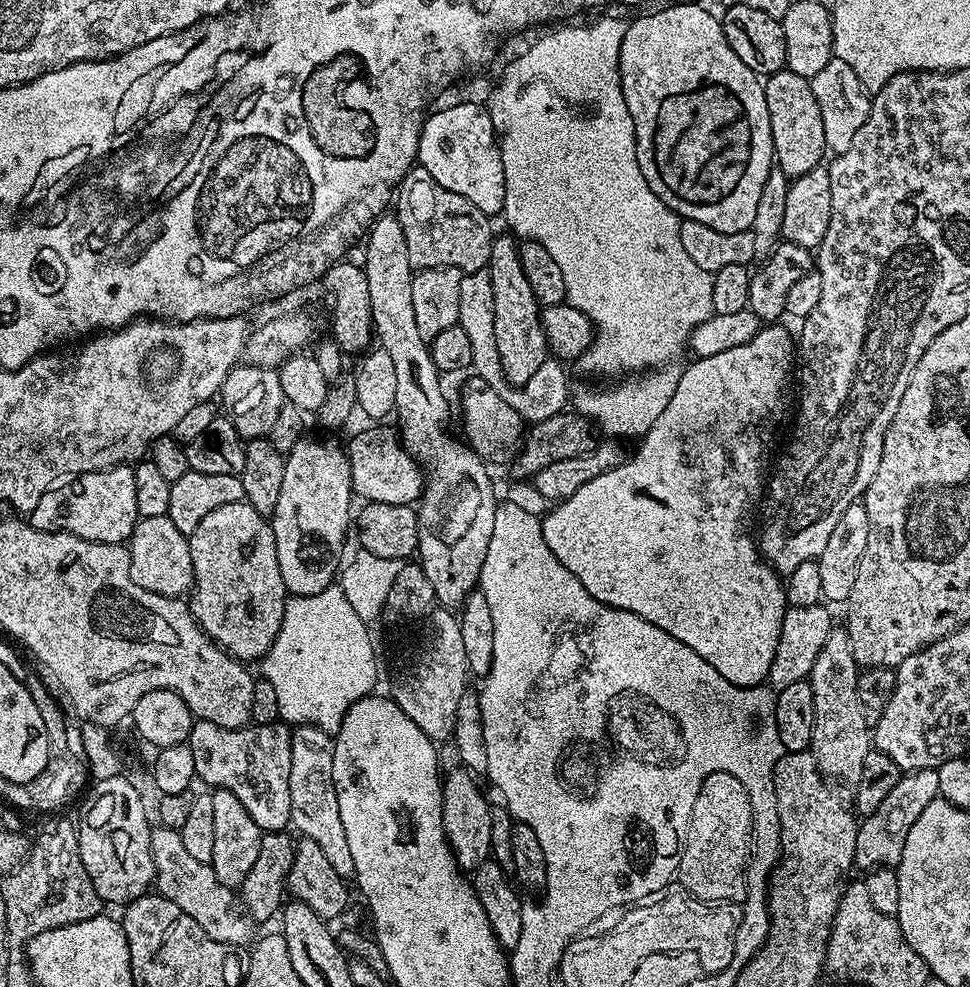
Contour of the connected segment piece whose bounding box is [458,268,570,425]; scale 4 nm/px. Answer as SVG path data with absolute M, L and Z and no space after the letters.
M487 268L461 275L458 290L458 323L462 330L466 330L470 341L471 371L482 377L502 398L506 398L506 402L510 402L510 406L518 410L521 420L529 425L546 422L546 418L554 418L569 407L568 376L564 373L563 363L549 362L538 366L534 378L519 386L509 384L508 379L504 377L502 362L498 362L498 346L494 342L494 282L490 282Z

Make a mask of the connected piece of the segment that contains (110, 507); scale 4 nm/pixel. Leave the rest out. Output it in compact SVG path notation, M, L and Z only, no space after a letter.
M116 464L97 472L84 472L66 486L51 488L30 513L30 523L40 532L69 532L83 540L99 544L124 544L131 541L138 519L138 501L134 490L135 467Z

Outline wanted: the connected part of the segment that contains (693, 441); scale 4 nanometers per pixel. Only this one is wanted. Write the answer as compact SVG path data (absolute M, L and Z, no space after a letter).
M772 322L767 326L761 327L758 334L754 334L754 338L750 338L750 342L742 342L742 346L734 346L730 350L722 350L722 354L710 354L693 359L693 364L685 370L679 377L675 377L672 389L674 394L670 398L670 403L667 404L666 410L662 410L662 414L656 416L654 426L650 426L650 430L639 441L640 449L636 453L629 455L624 463L618 465L617 468L606 470L599 474L596 478L591 479L575 490L574 494L559 501L555 505L556 508L548 517L543 517L542 531L544 533L544 541L546 546L550 546L550 550L558 562L562 562L562 566L566 566L566 570L570 570L570 574L574 574L574 578L578 578L578 582L582 582L582 586L586 586L586 590L590 590L590 594L594 594L594 598L598 598L603 604L608 604L611 608L621 608L630 614L638 614L638 618L646 618L646 622L654 622L654 626L658 626L662 630L666 630L666 634L674 634L674 638L678 638L678 642L686 642L686 646L690 646L690 650L694 650L694 654L702 654L702 658L706 658L706 662L710 662L710 666L714 666L714 670L718 670L718 674L722 674L722 678L726 678L732 684L741 686L760 686L767 681L768 671L770 670L770 662L774 662L774 650L778 646L778 638L782 634L782 618L784 612L788 609L789 602L786 595L785 585L782 583L781 577L778 575L775 568L760 555L760 550L757 541L748 533L748 527L753 527L754 516L752 520L752 511L757 511L758 505L761 503L762 497L766 492L766 472L764 476L764 467L768 464L768 455L772 452L772 443L776 440L776 431L780 428L780 423L784 420L784 407L788 404L788 387L793 387L794 384L794 336L783 328L783 323Z

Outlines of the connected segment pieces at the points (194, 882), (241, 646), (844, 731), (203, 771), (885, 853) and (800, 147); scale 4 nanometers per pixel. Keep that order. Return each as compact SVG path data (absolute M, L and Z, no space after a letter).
M153 827L150 850L156 871L154 888L159 895L174 902L174 906L182 906L182 910L186 910L186 914L190 914L190 918L194 918L194 922L198 922L198 926L202 926L202 930L206 930L206 934L214 938L214 942L235 946L253 939L254 921L242 911L233 889L218 882L211 864L198 862L198 858L188 853L177 829Z
M244 500L230 502L230 506L218 506L202 518L198 530L188 537L190 562L194 562L194 578L190 589L192 617L205 634L229 656L241 661L259 661L271 648L282 626L284 602L289 592L282 582L282 570L278 570L278 550L274 546L274 530L261 512L254 510Z
M833 627L818 658L814 658L807 682L814 690L814 730L810 751L820 773L837 785L855 786L862 778L862 762L874 748L874 732L866 714L862 714L862 701L858 698L857 675L858 665L847 627Z
M196 720L188 735L194 753L197 777L212 784L213 789L225 788L246 806L246 814L258 822L261 833L283 832L292 823L290 810L291 738L284 722L249 723L243 728L227 728L214 722Z
M918 768L908 770L900 777L900 781L890 794L886 794L882 806L874 814L863 817L856 829L857 869L871 870L885 866L895 866L902 858L902 846L906 846L906 834L910 834L910 826L918 822L918 814L930 806L940 796L940 783L935 768Z
M789 70L776 72L764 80L764 93L766 110L770 110L775 167L789 178L799 178L820 166L826 156L826 134L822 130L822 110L818 110L818 98L814 98L811 80Z

